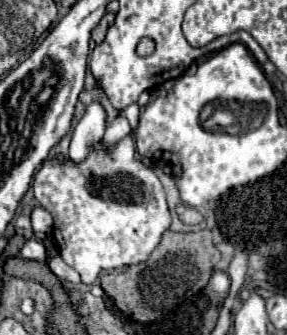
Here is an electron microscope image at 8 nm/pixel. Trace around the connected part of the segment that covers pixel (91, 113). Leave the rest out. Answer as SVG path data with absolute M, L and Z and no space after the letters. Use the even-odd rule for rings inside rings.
M91 102L79 120L79 124L73 130L69 158L75 158L75 162L81 162L95 142L103 138L103 132L107 128L107 112L99 102Z

